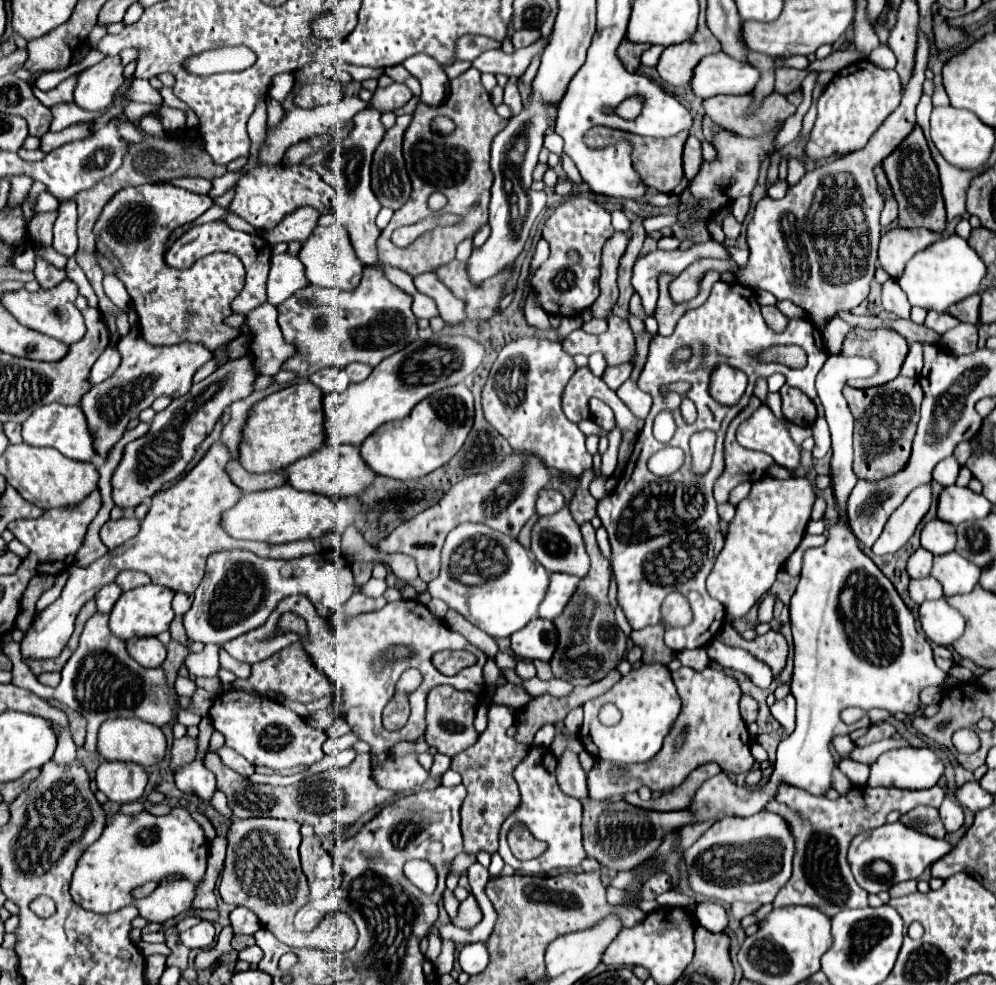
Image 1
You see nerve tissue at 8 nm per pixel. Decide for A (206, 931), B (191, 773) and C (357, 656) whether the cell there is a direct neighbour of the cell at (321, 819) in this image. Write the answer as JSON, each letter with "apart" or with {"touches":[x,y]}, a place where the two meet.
{"A":"apart","B":{"touches":[211,771]},"C":{"touches":[375,780]}}

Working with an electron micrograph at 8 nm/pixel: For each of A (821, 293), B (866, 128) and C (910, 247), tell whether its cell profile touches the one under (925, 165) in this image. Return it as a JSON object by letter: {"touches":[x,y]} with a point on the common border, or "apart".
{"A":{"touches":[899,144]},"B":"apart","C":{"touches":[918,227]}}

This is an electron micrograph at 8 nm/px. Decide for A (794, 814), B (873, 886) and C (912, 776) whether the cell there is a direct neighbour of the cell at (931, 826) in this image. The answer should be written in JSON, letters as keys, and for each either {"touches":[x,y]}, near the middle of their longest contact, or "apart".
{"A":{"touches":[920,805]},"B":{"touches":[919,830]},"C":"apart"}

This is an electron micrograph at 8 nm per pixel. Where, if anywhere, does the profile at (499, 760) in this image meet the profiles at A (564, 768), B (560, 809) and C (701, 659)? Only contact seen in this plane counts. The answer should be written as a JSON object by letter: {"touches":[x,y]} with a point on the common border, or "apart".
{"A":"apart","B":{"touches":[519,802]},"C":"apart"}

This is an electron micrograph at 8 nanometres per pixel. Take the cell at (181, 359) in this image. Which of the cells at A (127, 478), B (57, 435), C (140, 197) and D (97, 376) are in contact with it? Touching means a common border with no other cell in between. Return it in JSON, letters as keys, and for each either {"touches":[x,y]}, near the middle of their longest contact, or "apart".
{"A":{"touches":[184,393]},"B":{"touches":[89,431]},"C":{"touches":[173,344]},"D":{"touches":[115,370]}}

